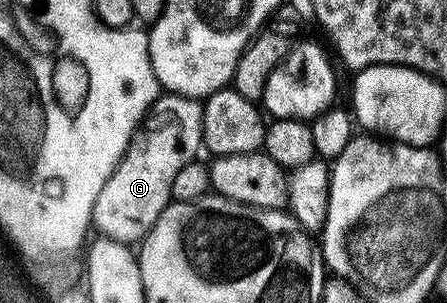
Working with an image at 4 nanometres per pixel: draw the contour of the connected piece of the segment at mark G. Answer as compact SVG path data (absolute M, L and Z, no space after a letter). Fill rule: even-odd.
M161 94L152 104L142 127L143 130L133 135L128 154L116 166L110 181L102 185L102 193L98 193L98 201L94 201L90 222L95 230L96 227L100 230L97 232L103 238L129 245L139 244L156 224L172 199L178 169L193 162L199 156L196 154L202 151L204 108L201 100L189 99L186 95Z

